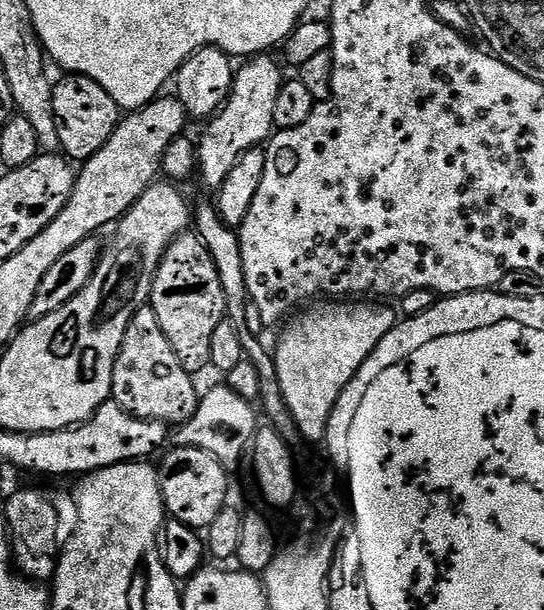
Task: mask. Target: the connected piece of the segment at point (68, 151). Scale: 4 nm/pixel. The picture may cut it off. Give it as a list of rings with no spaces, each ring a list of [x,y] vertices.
[[[68,74],[65,80],[52,89],[53,108],[63,155],[72,162],[89,160],[114,134],[122,119],[122,109],[98,82],[85,76]]]

